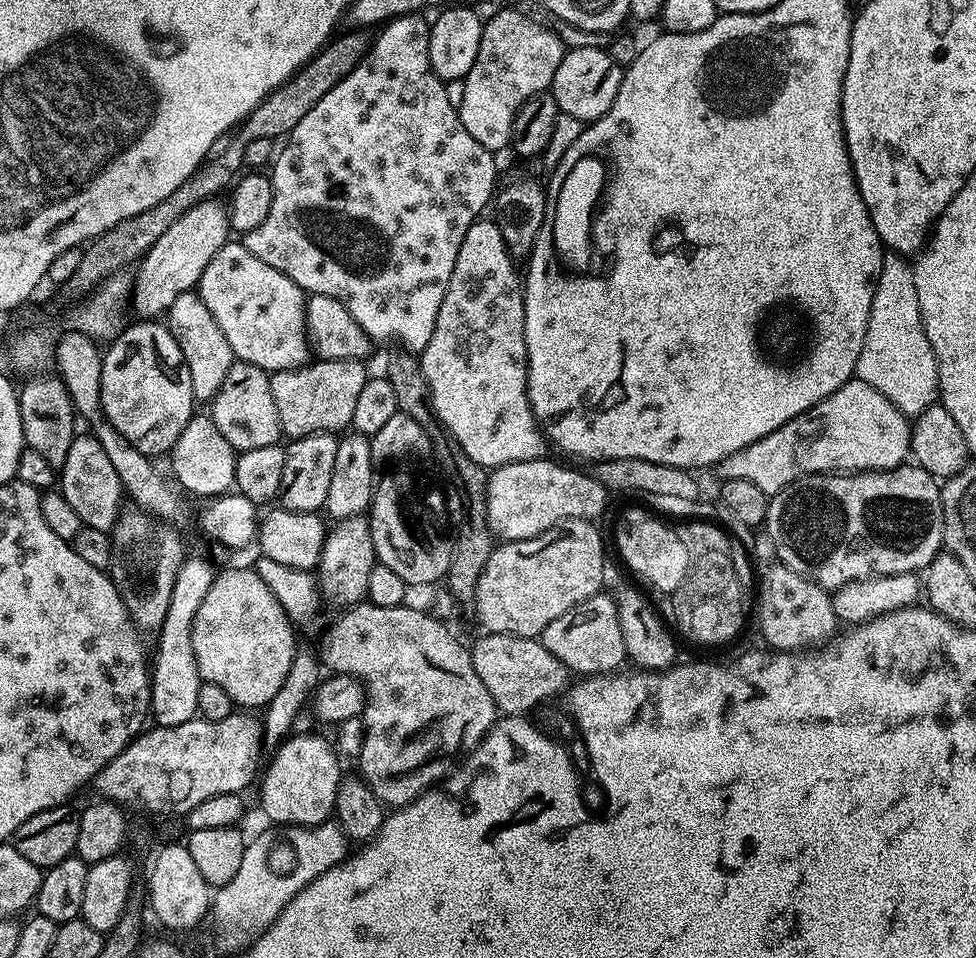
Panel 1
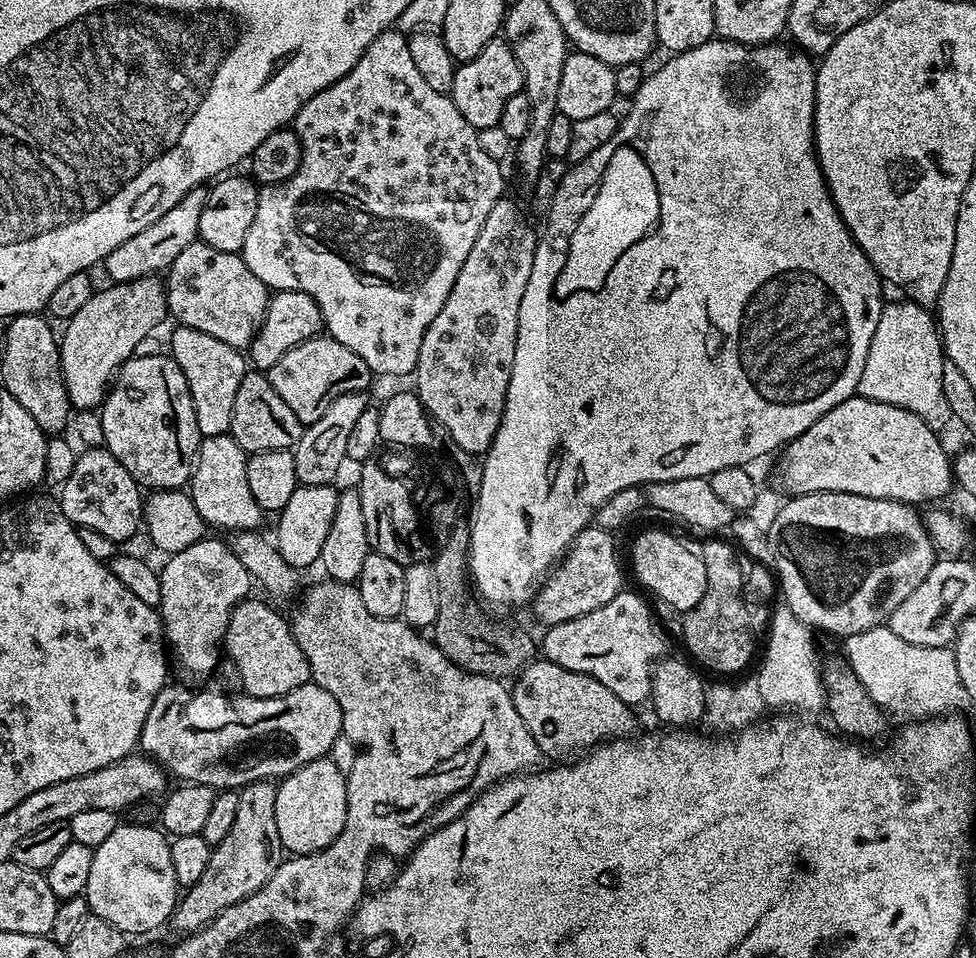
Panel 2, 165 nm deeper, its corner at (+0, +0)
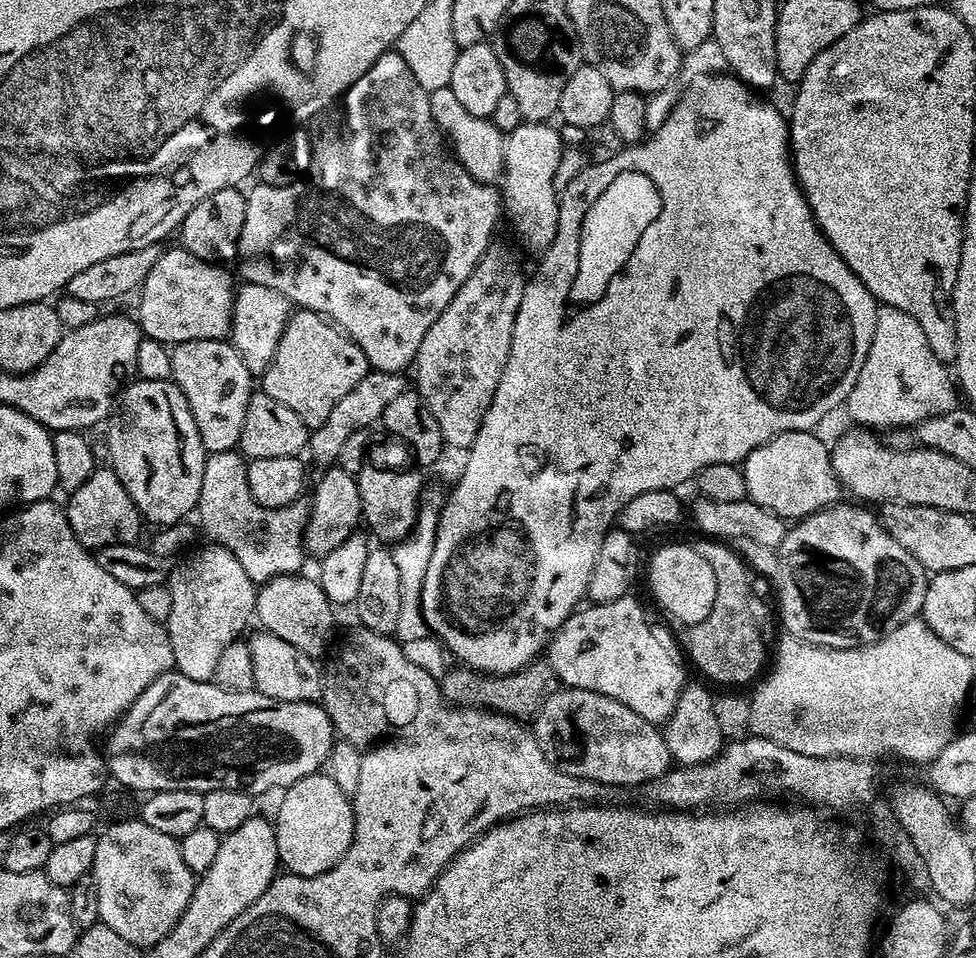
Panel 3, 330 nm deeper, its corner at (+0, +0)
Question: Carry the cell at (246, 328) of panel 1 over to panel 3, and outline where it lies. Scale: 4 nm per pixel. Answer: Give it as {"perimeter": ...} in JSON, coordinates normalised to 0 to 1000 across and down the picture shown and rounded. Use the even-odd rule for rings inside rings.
{"perimeter":[[[188,257],[165,262],[143,295],[143,318],[137,327],[143,346],[151,354],[169,361],[200,355],[227,355],[237,341],[238,292],[233,279],[195,265]]]}

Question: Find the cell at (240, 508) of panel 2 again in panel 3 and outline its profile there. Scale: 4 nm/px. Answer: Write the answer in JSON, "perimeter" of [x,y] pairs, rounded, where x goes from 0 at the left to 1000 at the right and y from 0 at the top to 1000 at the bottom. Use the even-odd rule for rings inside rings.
{"perimeter":[[[245,471],[218,472],[210,479],[207,511],[203,527],[204,550],[218,569],[236,574],[259,610],[270,612],[283,601],[297,602],[306,598],[314,581],[311,551],[316,548],[318,526],[315,521],[303,522],[297,532],[274,530],[260,524],[252,480]]]}

